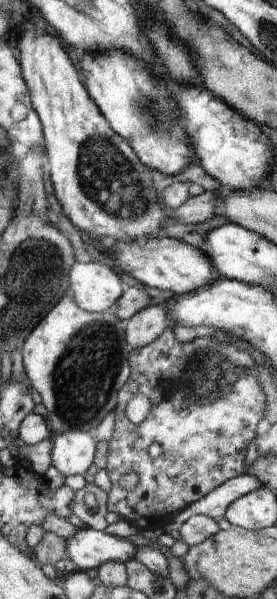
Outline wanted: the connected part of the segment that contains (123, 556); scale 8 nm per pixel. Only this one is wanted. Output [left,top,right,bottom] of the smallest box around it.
[65,527,137,572]

